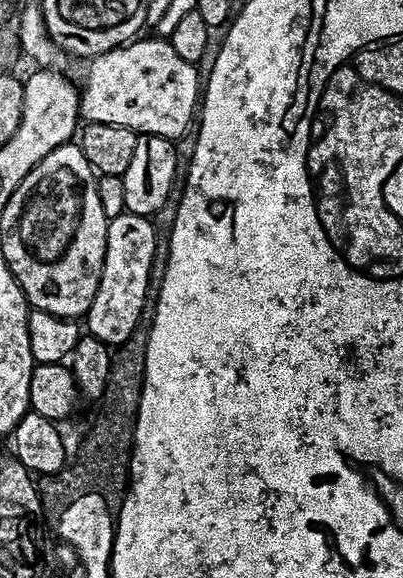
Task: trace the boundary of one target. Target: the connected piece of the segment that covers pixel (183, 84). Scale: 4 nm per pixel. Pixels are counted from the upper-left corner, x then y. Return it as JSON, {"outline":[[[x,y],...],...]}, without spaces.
{"outline":[[[138,37],[124,46],[116,46],[106,54],[98,54],[88,63],[89,75],[85,78],[85,87],[80,87],[81,116],[86,123],[115,124],[123,128],[131,128],[138,135],[154,134],[175,140],[184,130],[190,129],[192,120],[199,110],[199,95],[203,90],[203,82],[197,79],[198,67],[192,62],[183,60],[175,48],[164,37]]]}

